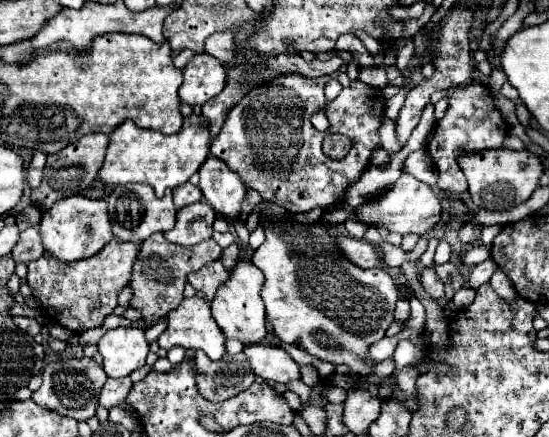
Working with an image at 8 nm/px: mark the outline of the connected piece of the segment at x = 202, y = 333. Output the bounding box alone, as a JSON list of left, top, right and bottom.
[157,295,225,361]

